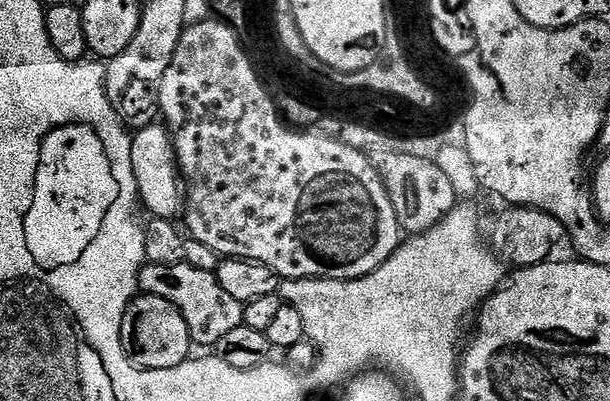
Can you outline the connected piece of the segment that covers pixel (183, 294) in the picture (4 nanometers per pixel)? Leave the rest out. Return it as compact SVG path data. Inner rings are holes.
M187 264L179 265L151 265L141 266L137 274L137 287L142 294L150 293L159 299L167 299L183 315L189 328L189 340L194 346L207 345L213 347L219 343L223 335L230 334L235 327L243 324L245 306L242 301L235 299L223 287L219 287L216 273L199 271L199 267Z

